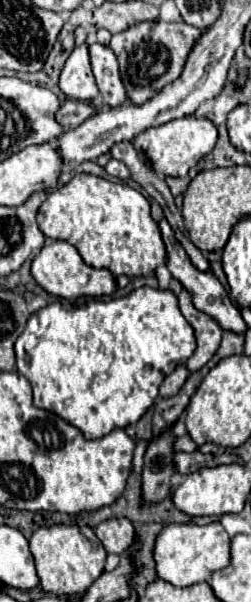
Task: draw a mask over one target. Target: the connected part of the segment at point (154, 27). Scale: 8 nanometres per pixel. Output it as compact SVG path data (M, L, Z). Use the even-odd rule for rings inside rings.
M143 21L111 37L111 49L119 61L121 81L127 89L127 97L135 105L143 105L153 99L165 85L175 81L185 65L189 51L201 37L201 29L187 23L165 23L165 21Z

